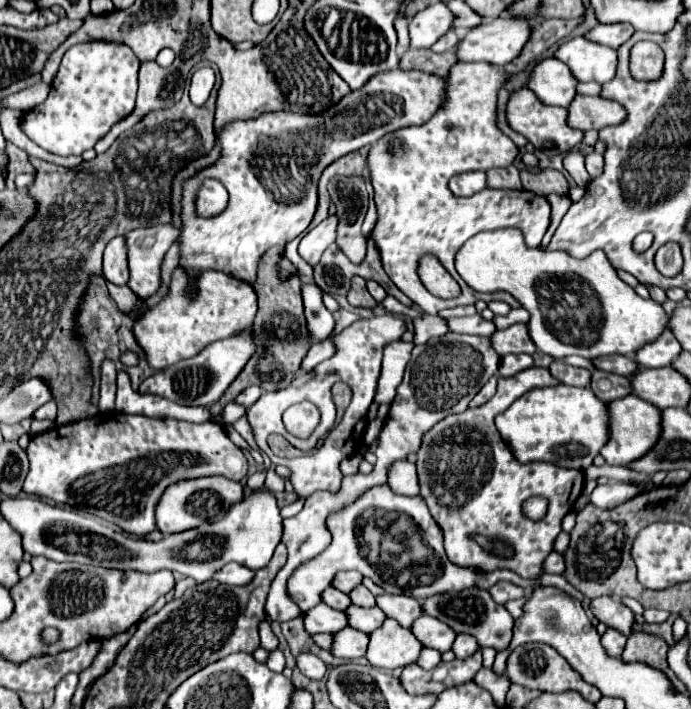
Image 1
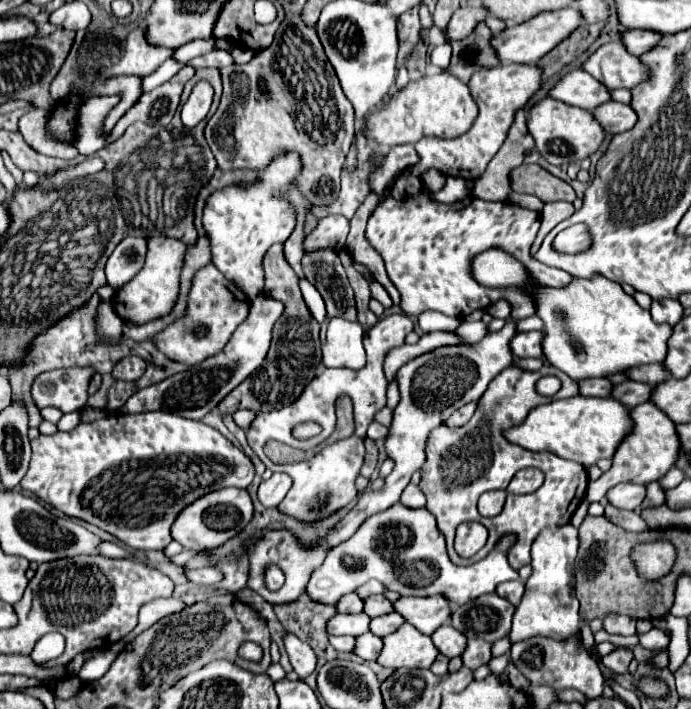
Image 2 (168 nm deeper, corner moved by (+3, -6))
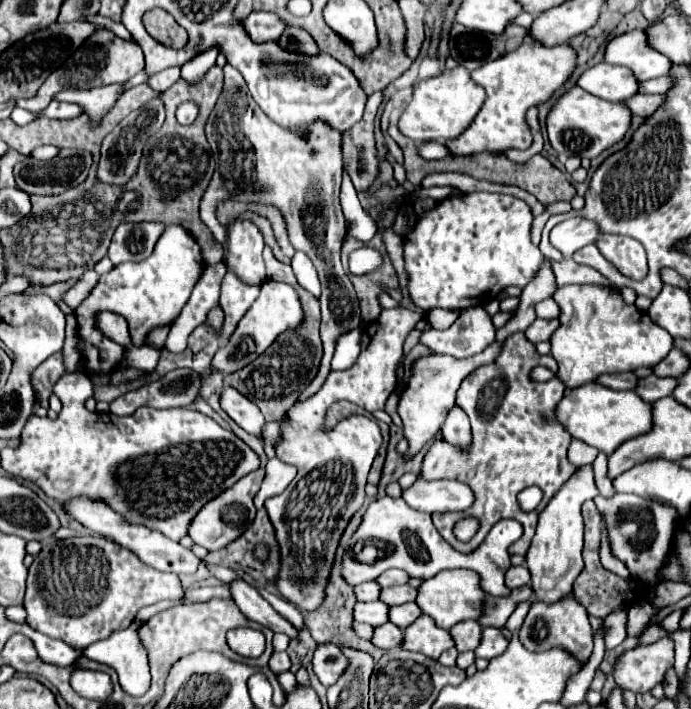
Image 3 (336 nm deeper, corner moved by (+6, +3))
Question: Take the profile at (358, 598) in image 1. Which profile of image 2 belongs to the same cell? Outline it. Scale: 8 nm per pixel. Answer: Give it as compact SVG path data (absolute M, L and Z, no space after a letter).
M368 596L364 598L364 612L368 616L382 616L382 614L388 614L392 612L392 602L388 602L384 596Z

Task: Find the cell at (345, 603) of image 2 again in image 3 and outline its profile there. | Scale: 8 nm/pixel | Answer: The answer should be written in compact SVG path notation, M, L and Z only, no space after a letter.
M375 581L361 583L361 585L355 587L355 593L357 593L359 601L375 601L375 599L379 599L379 591L381 591L381 587Z

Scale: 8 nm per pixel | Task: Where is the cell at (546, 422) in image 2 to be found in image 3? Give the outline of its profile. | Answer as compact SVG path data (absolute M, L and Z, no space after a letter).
M599 383L567 389L557 405L557 419L573 437L583 439L587 445L603 451L605 455L611 455L621 443L639 437L653 427L651 403L643 401L639 395L635 395L635 391L613 391Z

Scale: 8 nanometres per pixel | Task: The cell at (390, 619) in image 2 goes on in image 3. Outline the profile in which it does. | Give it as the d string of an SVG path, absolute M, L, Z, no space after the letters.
M403 603L403 605L391 607L389 621L393 621L399 627L409 627L419 615L423 615L423 611L419 611L417 603Z

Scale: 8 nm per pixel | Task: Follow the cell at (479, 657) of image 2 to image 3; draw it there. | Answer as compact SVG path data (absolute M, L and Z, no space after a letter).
M485 627L483 629L483 639L481 639L481 645L475 649L475 655L477 657L483 657L487 661L503 655L503 651L507 649L509 641L503 637L503 633L495 627Z

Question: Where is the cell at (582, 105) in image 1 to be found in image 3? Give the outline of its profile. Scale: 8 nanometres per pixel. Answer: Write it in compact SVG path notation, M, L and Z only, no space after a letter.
M635 95L635 97L631 97L629 101L625 101L625 105L633 111L633 115L649 117L649 115L653 115L665 101L667 101L667 95Z

